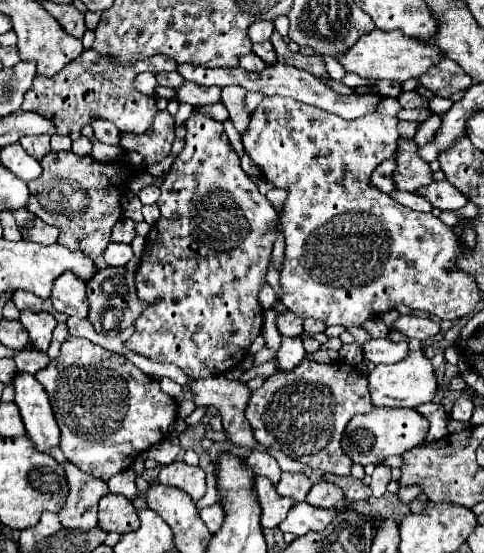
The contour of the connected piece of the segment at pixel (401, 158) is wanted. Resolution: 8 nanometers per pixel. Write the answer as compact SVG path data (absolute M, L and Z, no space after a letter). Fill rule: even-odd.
M400 140L400 148L396 154L396 174L394 182L400 190L418 190L432 182L432 170L428 162L418 156L418 146L410 140Z

